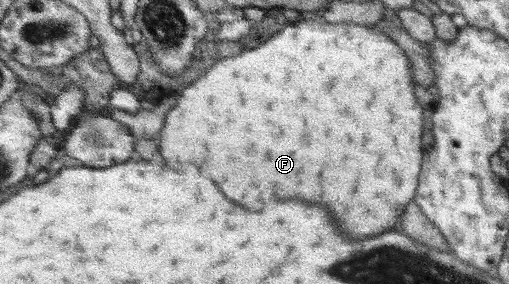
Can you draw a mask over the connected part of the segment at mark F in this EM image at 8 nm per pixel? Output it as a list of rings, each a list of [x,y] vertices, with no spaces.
[[[297,20],[276,27],[274,35],[255,48],[244,49],[232,57],[219,59],[214,62],[199,78],[186,86],[177,97],[176,105],[167,112],[163,128],[158,135],[158,151],[169,166],[175,166],[175,162],[191,162],[197,168],[203,168],[213,180],[217,180],[219,188],[227,192],[229,200],[235,200],[239,206],[261,210],[267,200],[273,196],[277,200],[309,200],[315,204],[325,204],[329,198],[329,212],[335,218],[337,226],[349,236],[349,238],[368,238],[393,229],[395,222],[407,204],[417,194],[418,179],[422,172],[421,136],[423,136],[423,106],[417,104],[413,94],[413,82],[411,82],[410,66],[412,62],[400,45],[378,30],[373,30],[367,25],[357,25],[351,22],[328,23],[324,20],[307,21]]]

